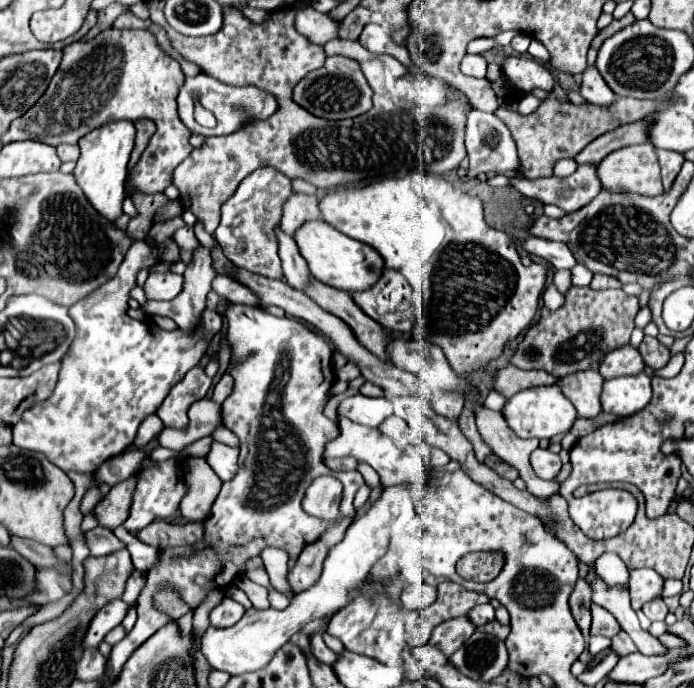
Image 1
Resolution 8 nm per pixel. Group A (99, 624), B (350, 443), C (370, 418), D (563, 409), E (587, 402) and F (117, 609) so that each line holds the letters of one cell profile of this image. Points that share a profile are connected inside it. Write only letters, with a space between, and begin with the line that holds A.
A F
B
C
D
E

